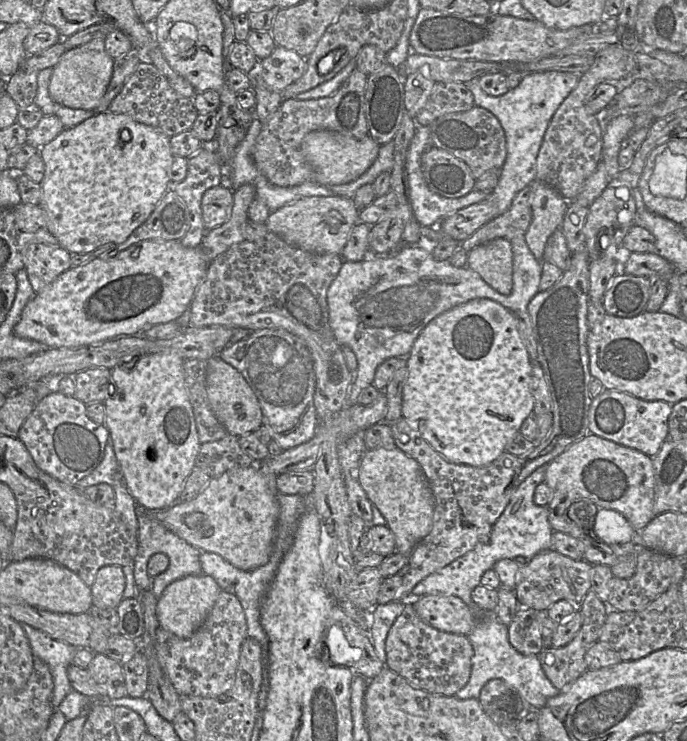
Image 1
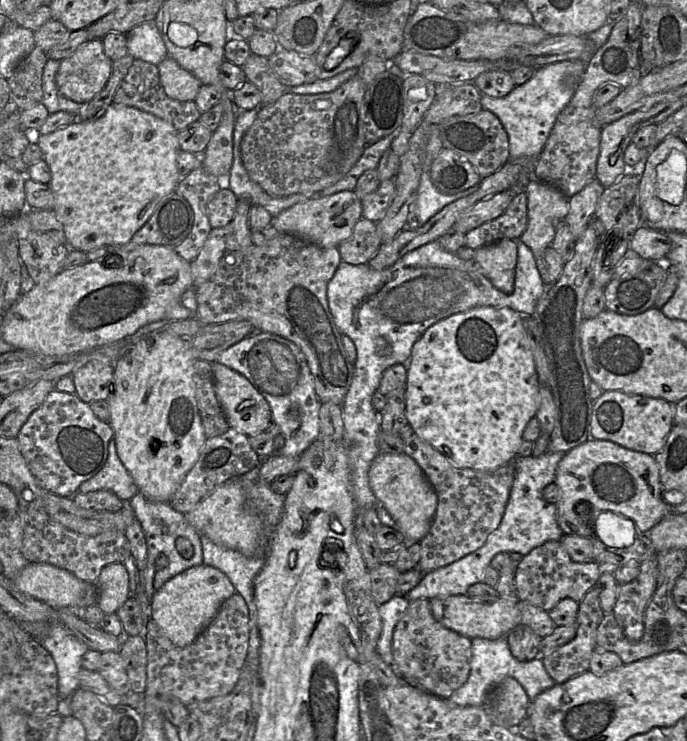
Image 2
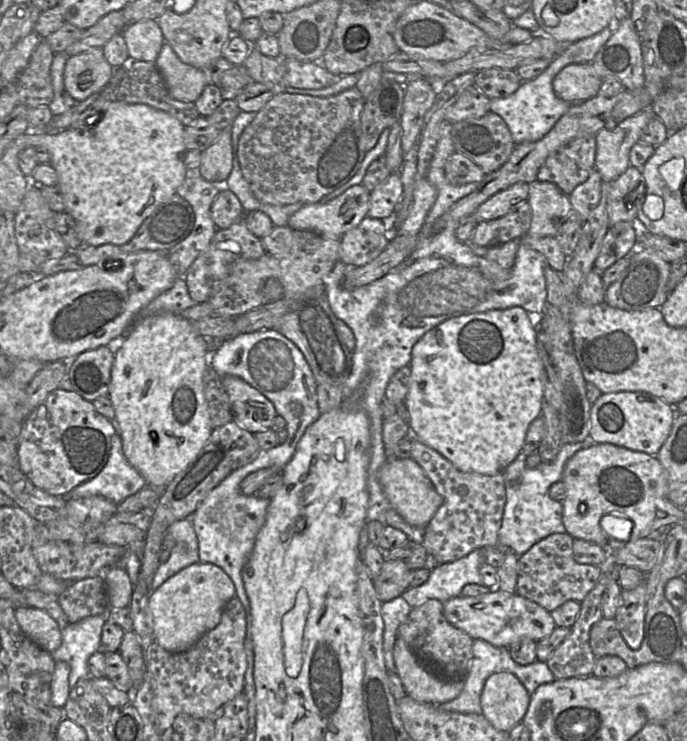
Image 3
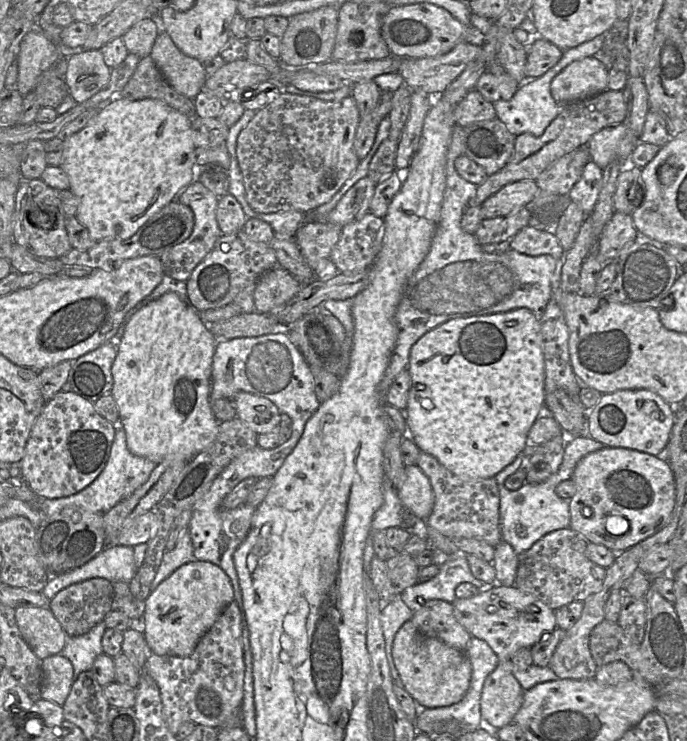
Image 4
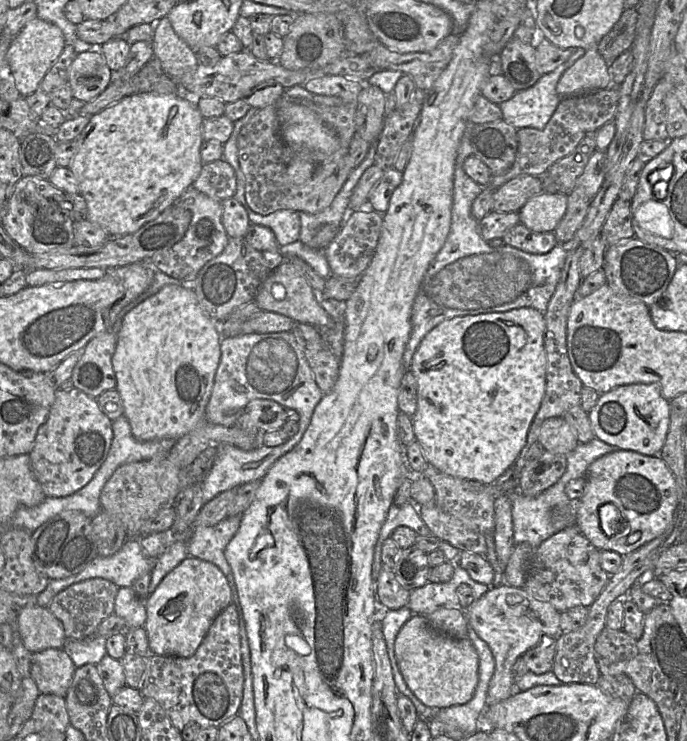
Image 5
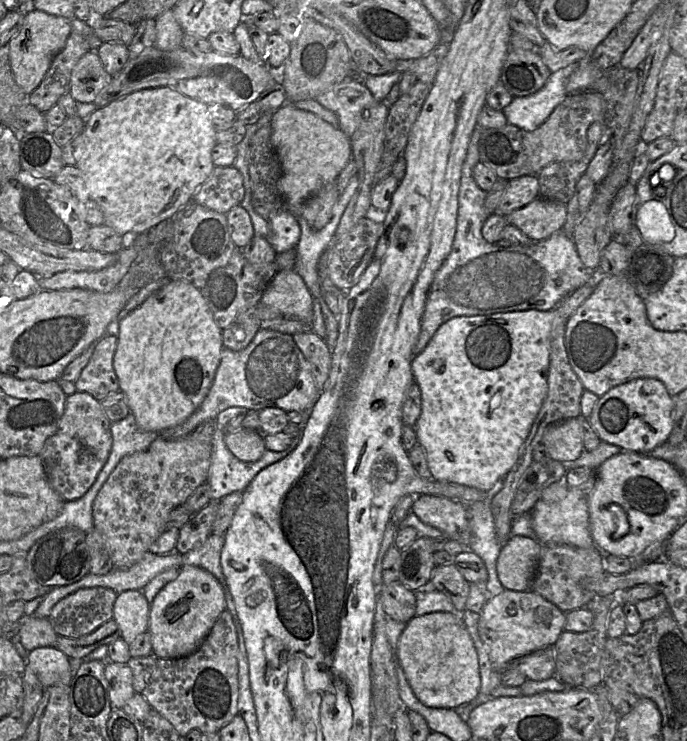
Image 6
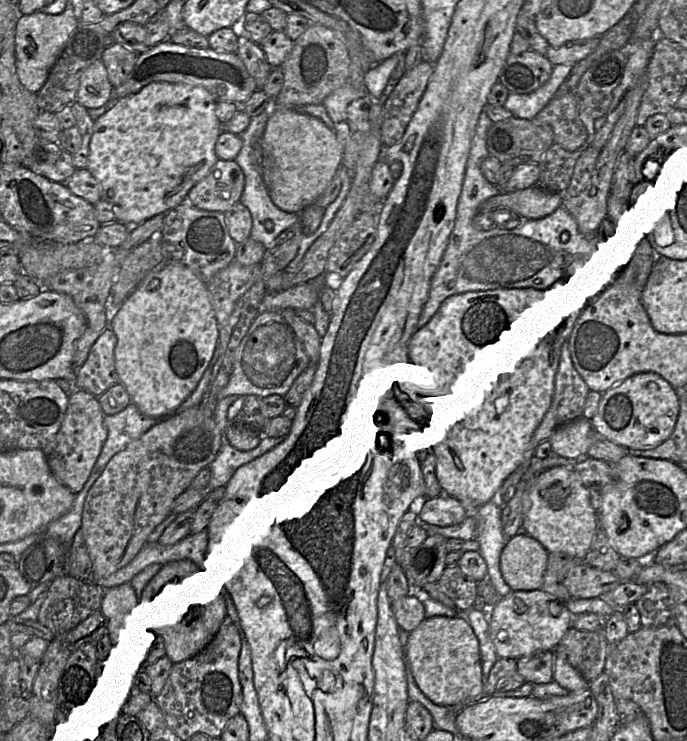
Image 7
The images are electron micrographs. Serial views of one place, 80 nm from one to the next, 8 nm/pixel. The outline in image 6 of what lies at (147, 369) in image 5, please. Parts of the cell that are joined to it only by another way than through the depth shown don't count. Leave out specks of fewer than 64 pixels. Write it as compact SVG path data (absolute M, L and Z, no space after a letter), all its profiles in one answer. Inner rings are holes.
M165 278L159 287L129 311L121 310L111 322L117 346L113 367L119 390L125 395L130 413L144 431L162 431L183 423L206 396L220 361L220 327L213 319L199 288L184 279ZM239 430L225 434L225 443L231 453L244 462L260 459L266 450L263 432Z

